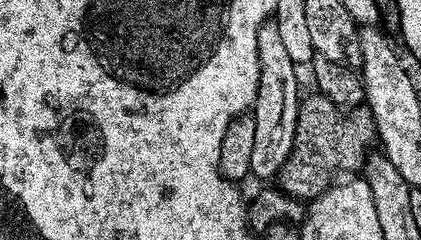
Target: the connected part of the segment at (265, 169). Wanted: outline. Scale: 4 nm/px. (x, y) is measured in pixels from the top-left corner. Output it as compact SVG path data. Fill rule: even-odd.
M269 21L258 29L258 93L256 102L252 104L250 113L254 117L254 153L250 156L250 172L260 179L279 176L286 157L290 157L290 149L294 145L294 129L298 121L298 109L302 102L300 95L300 79L296 76L298 64L290 61L275 22Z

